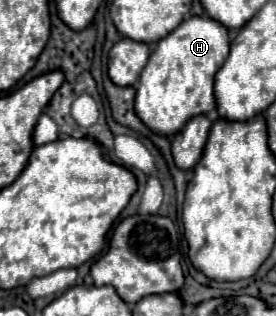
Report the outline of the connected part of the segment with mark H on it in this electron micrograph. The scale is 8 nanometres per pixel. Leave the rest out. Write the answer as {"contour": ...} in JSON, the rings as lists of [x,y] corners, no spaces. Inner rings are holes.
{"contour":[[[188,17],[170,35],[160,39],[140,75],[134,111],[140,121],[158,135],[174,135],[190,117],[206,115],[216,109],[214,75],[230,51],[228,29],[210,17]]]}

